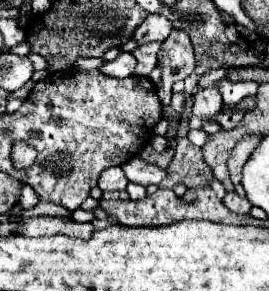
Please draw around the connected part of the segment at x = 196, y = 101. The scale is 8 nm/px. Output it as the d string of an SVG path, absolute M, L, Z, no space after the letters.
M217 85L203 89L193 97L193 117L212 117L221 111L221 95L217 91Z

